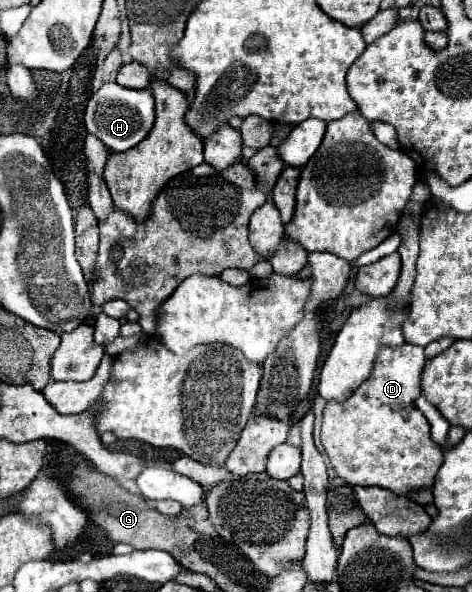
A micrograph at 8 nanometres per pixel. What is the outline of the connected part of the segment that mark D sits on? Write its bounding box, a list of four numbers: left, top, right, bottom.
[322,343,444,496]

